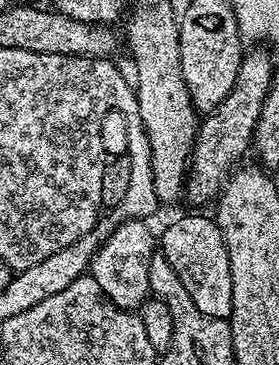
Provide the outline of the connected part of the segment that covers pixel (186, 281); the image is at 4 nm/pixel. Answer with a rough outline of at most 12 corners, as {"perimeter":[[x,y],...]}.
{"perimeter":[[204,212],[176,218],[158,250],[194,308],[231,319],[230,256]]}

